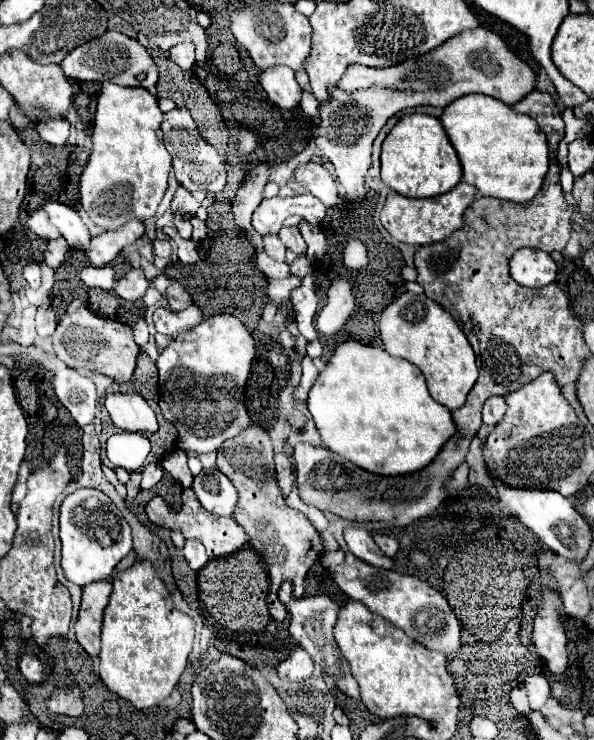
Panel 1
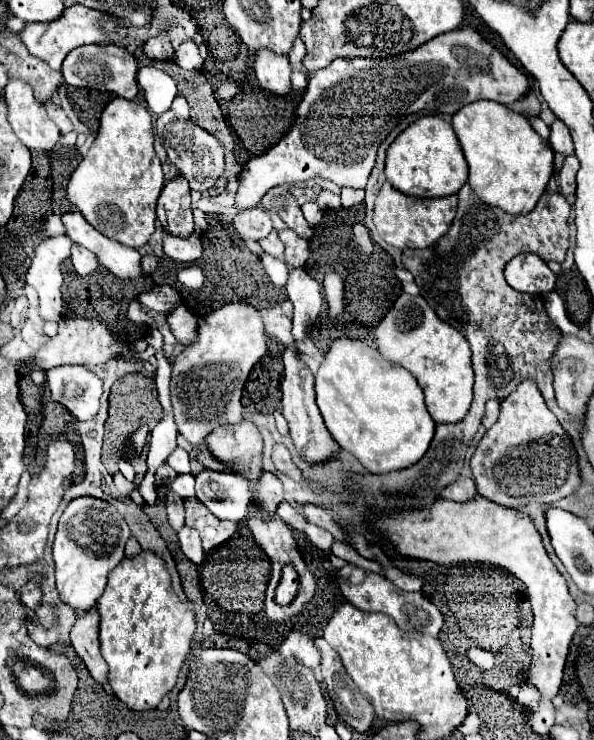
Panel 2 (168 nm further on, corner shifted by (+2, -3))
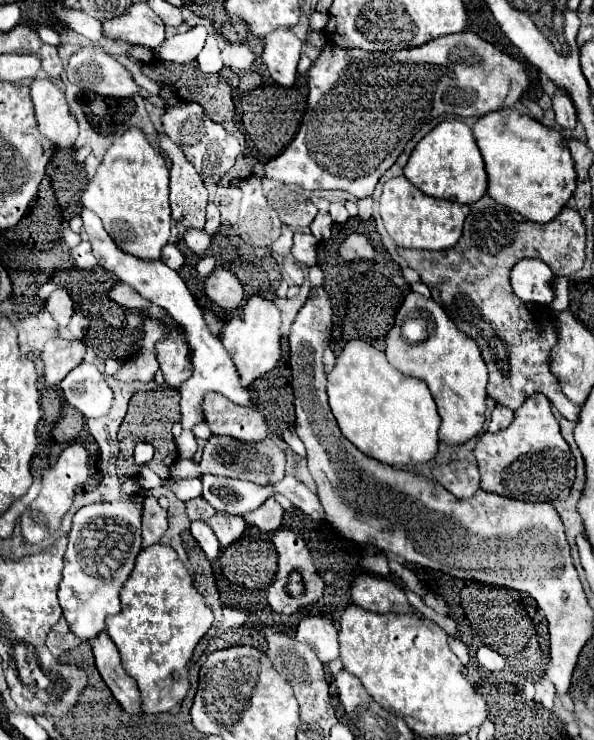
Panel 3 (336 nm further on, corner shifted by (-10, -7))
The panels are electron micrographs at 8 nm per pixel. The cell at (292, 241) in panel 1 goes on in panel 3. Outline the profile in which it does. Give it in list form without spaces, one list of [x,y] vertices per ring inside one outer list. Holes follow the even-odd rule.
[[[302,231],[294,233],[294,247],[292,247],[294,259],[304,265],[304,267],[314,267],[318,257],[316,257],[316,239],[312,235],[306,235]]]

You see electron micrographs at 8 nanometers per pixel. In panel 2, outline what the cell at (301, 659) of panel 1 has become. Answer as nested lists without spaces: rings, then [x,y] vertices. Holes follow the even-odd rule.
[[[292,631],[284,639],[280,649],[286,657],[288,655],[298,657],[300,663],[306,663],[306,667],[318,667],[320,665],[320,649],[314,645],[314,639],[302,631]]]

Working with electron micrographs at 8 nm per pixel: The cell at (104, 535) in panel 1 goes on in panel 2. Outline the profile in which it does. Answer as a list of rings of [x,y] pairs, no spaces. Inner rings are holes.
[[[76,497],[68,503],[58,523],[52,553],[58,595],[76,615],[82,615],[96,605],[104,593],[108,573],[124,559],[128,537],[130,529],[114,505],[94,497]]]

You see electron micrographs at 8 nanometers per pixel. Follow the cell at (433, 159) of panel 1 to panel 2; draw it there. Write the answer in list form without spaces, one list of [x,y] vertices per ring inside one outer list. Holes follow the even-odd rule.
[[[420,117],[404,129],[386,153],[386,179],[404,195],[446,197],[468,181],[468,165],[452,125],[440,117]]]

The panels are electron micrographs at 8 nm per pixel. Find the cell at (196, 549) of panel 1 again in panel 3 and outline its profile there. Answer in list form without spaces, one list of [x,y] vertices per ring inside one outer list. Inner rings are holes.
[[[194,521],[194,523],[190,525],[190,533],[192,533],[192,537],[200,543],[200,547],[202,547],[202,551],[206,553],[208,561],[214,561],[214,559],[218,557],[218,553],[220,553],[220,545],[218,545],[218,539],[216,539],[214,531],[212,531],[206,523]]]

